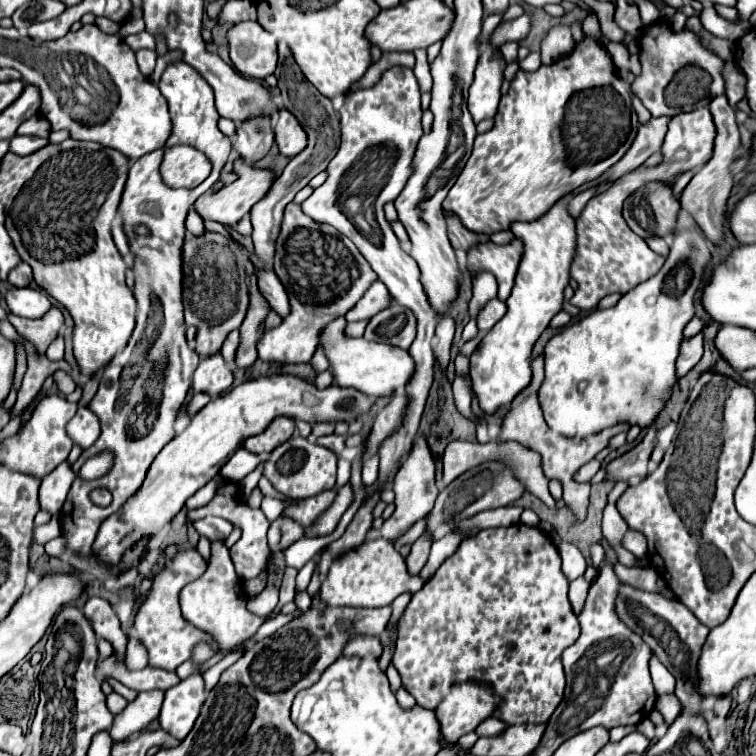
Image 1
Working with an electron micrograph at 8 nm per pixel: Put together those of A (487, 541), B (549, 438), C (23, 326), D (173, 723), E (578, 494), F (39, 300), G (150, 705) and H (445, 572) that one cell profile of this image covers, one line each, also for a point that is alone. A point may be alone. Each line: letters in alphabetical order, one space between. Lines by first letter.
A H
B E
C
D
F
G

